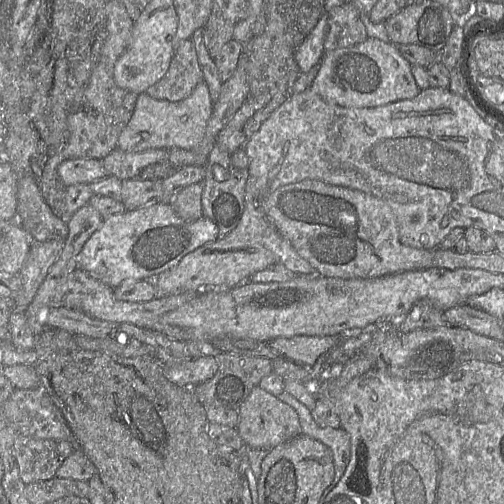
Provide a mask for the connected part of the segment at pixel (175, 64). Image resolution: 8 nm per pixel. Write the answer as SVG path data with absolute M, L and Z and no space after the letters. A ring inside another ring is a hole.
M186 40L175 49L163 78L149 87L145 93L157 100L179 102L188 98L201 82L203 82L203 72L193 41Z

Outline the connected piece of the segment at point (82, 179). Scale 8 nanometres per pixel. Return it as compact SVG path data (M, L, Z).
M65 159L57 168L65 187L75 184L91 184L108 177L102 161L97 159Z

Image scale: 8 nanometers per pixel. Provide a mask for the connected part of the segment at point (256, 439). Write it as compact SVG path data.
M259 385L251 390L238 412L239 420L236 428L246 447L270 451L302 434L299 417L295 409Z

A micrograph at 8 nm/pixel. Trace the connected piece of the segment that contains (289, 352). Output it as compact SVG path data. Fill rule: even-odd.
M343 335L278 337L269 341L271 347L296 364L314 365L318 358L332 350Z

